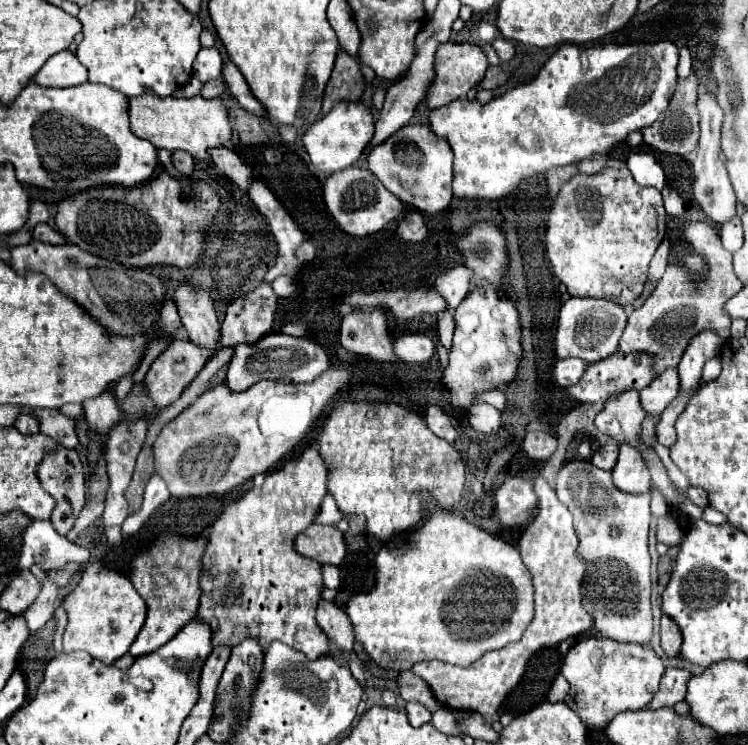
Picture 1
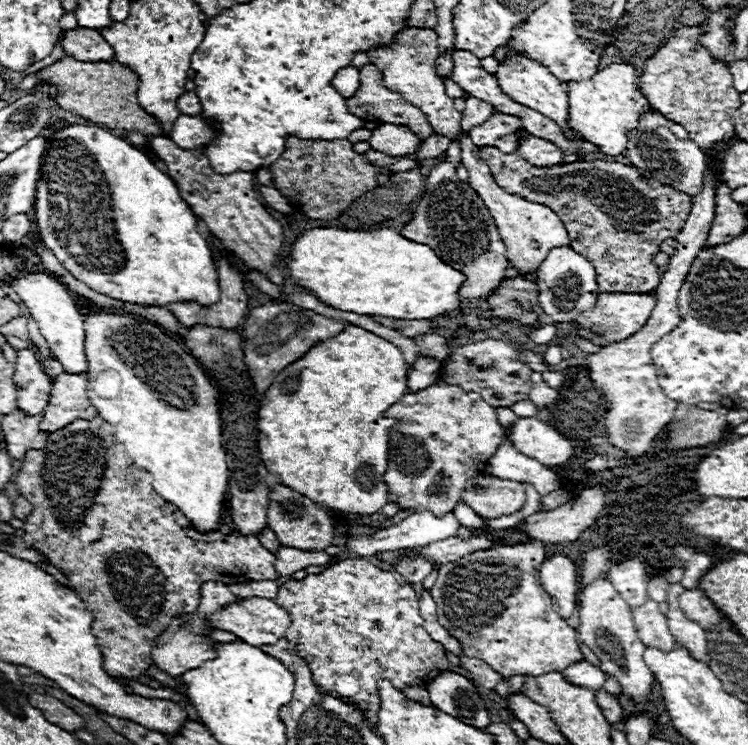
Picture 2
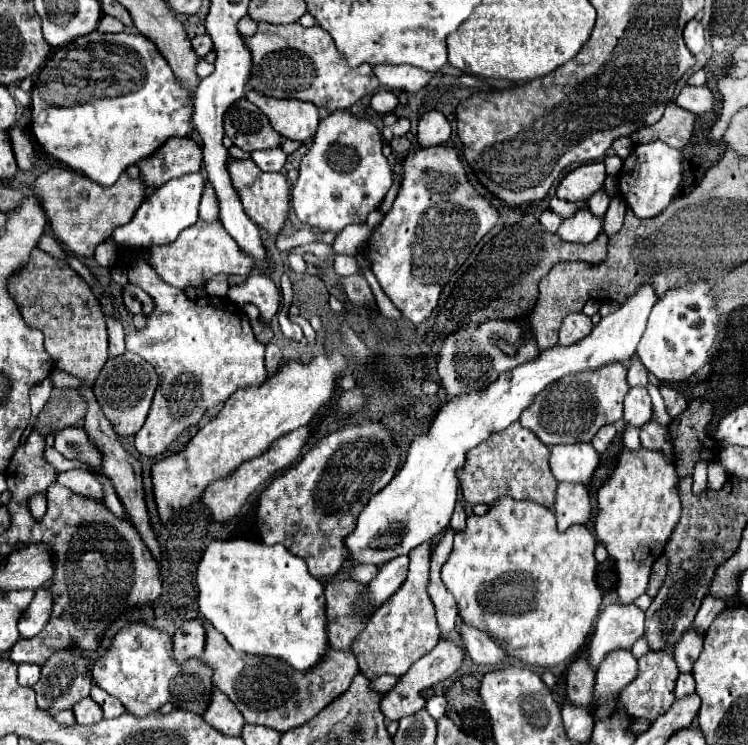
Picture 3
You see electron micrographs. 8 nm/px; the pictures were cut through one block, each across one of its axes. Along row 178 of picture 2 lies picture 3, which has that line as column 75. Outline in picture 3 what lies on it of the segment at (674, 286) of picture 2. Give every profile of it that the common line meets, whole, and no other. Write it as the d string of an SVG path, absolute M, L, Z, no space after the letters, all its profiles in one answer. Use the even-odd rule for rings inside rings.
M90 696L80 700L72 710L78 724L96 724L102 720L102 708Z

